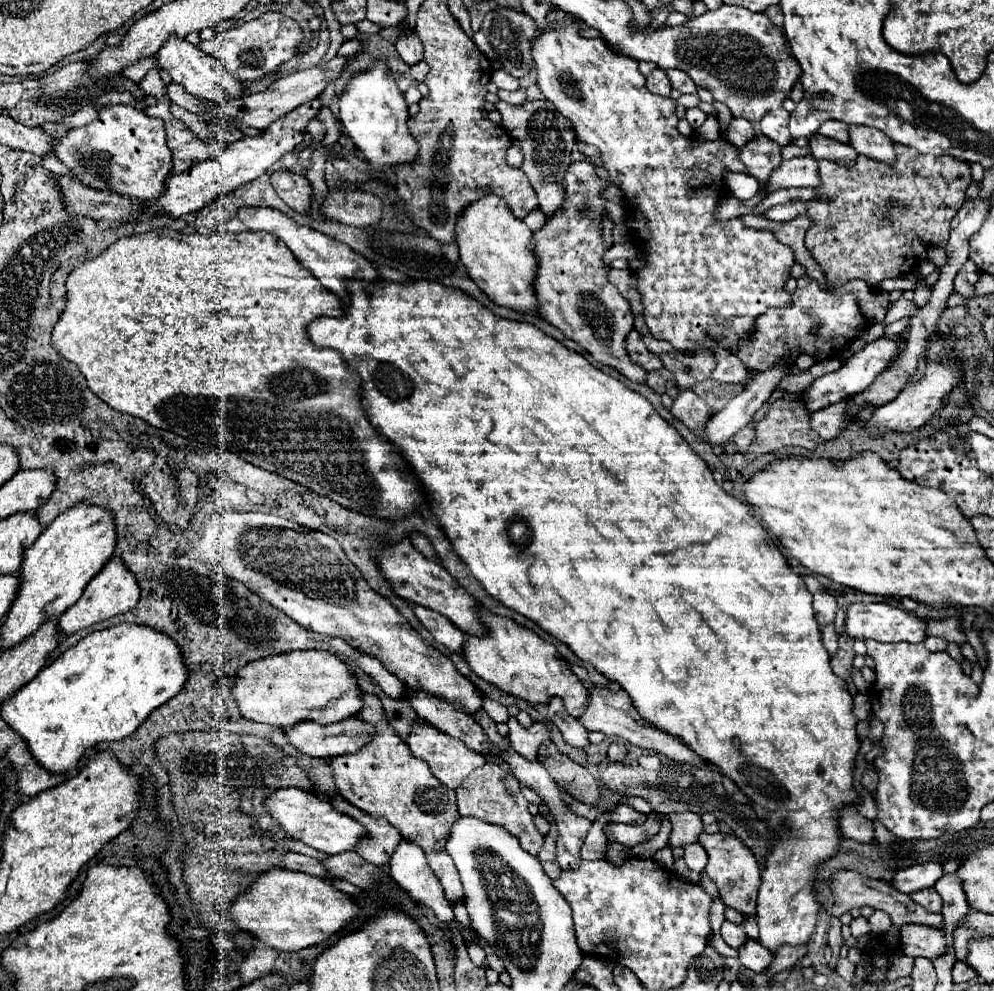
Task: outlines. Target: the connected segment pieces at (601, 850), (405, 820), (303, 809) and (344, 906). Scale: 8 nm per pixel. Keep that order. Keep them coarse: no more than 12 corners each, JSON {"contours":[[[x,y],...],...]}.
{"contours":[[[609,813],[593,821],[581,847],[581,857],[597,861],[605,857],[607,837],[601,827]],[[363,693],[369,745],[331,759],[345,801],[419,845],[453,907],[455,791]],[[279,789],[265,809],[327,855],[355,851],[365,827],[319,795]],[[261,873],[231,917],[289,953],[345,929],[359,909],[323,879]]]}

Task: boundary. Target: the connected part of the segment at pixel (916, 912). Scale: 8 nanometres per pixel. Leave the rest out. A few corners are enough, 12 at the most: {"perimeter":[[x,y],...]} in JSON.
{"perimeter":[[855,871],[831,883],[833,915],[869,905],[895,927],[927,923],[943,929],[943,915],[925,911],[909,895]]}

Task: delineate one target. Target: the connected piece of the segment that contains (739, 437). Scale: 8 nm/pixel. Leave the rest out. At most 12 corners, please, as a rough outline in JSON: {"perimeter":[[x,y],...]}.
{"perimeter":[[743,427],[733,437],[739,451],[745,451],[753,441],[753,429]]}

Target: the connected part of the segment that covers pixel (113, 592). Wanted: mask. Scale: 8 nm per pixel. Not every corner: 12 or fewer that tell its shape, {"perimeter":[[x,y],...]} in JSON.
{"perimeter":[[111,557],[59,617],[71,635],[139,601],[135,575]]}

